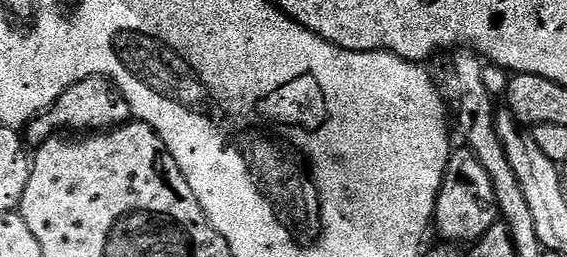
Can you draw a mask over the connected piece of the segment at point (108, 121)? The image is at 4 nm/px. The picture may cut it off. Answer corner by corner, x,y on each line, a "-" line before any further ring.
89,77
65,89
54,105
51,105
45,113
38,114
29,125
25,126
24,137
31,146
37,147
59,131
66,131
62,129
109,131
127,124
130,120
128,99
114,88
114,82
106,80
105,77

